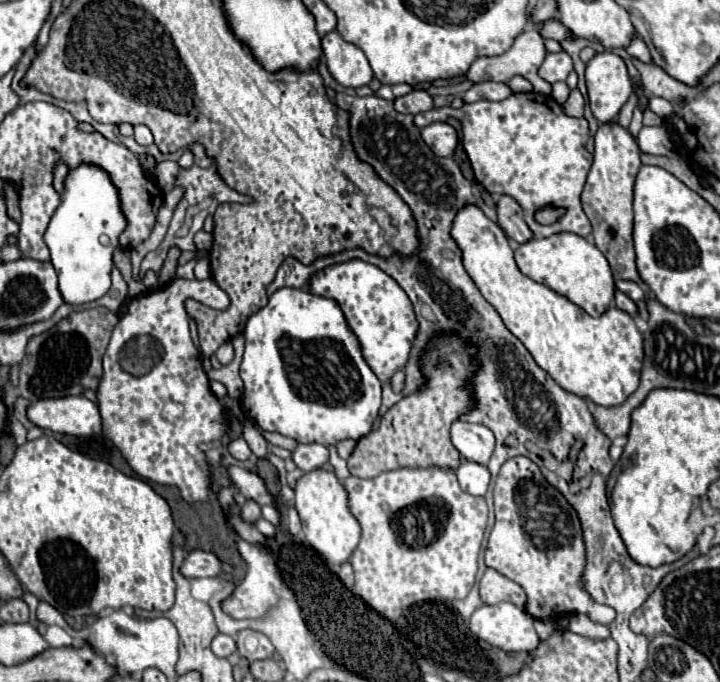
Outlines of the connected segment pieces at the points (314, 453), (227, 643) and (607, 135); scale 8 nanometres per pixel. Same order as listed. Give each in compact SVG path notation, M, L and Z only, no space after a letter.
M298 443L292 451L292 461L302 471L312 471L328 463L328 449L320 443Z
M218 633L214 639L212 639L212 651L218 655L218 657L228 657L230 653L236 651L236 643L230 635L224 635L224 633Z
M618 121L602 123L594 135L594 161L588 181L582 191L582 209L592 223L592 237L596 247L608 259L616 279L630 279L640 283L634 247L632 247L632 187L640 169L640 149L636 139Z

